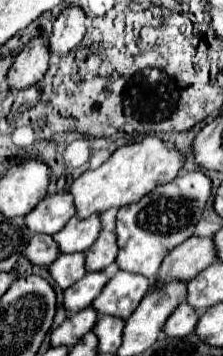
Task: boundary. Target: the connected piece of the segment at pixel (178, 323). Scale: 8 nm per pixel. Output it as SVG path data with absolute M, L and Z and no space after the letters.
M184 300L180 302L180 307L168 317L162 331L168 337L186 337L188 333L192 333L196 329L198 319L200 319L200 315Z

